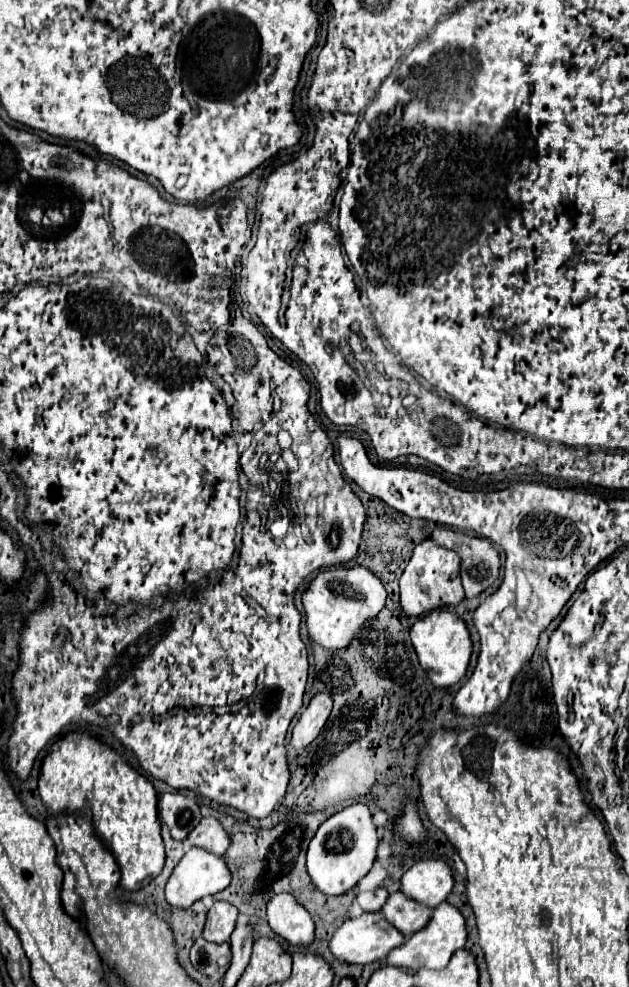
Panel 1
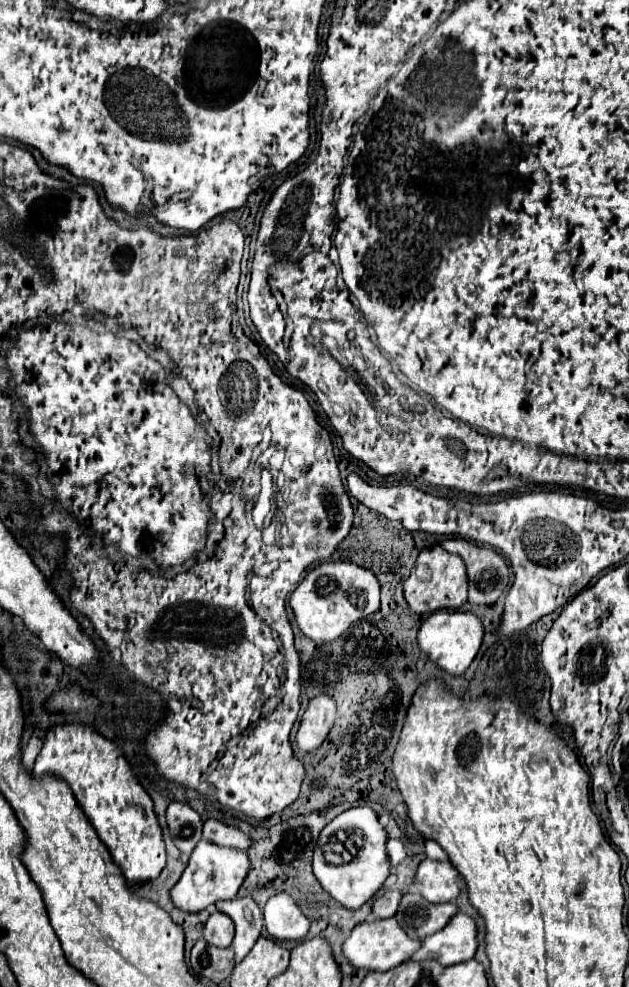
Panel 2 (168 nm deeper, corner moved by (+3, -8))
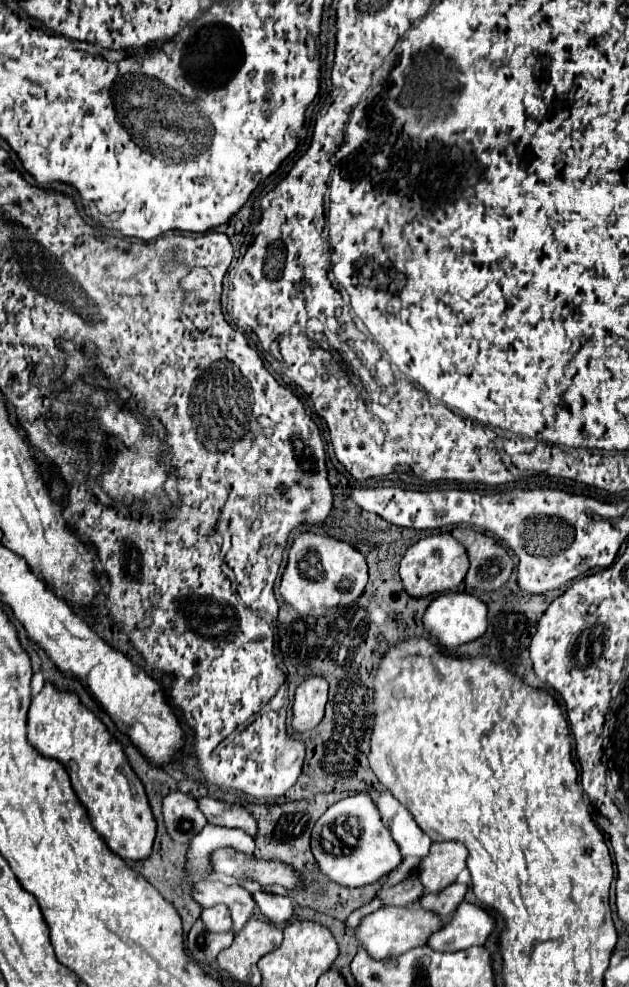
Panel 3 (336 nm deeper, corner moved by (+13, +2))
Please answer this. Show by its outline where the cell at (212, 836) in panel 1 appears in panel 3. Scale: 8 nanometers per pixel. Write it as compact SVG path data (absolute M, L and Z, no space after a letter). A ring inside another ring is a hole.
M199 798L199 808L205 814L209 824L227 826L227 828L241 828L249 836L257 834L257 822L251 818L251 814L237 802L225 802L215 798Z

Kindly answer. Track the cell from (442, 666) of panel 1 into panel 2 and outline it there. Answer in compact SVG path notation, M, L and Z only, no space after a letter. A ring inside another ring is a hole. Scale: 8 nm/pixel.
M439 610L421 624L417 634L417 644L421 652L425 652L433 664L437 664L451 676L461 676L469 668L481 646L481 640L483 640L483 626L471 612Z

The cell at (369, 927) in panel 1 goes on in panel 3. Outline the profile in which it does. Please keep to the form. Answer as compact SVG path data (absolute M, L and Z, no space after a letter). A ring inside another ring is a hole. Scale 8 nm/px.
M383 906L377 912L361 920L361 926L355 930L355 938L359 940L361 946L367 948L367 952L375 960L385 960L385 958L393 958L403 952L409 952L411 948L425 946L427 938L435 934L435 930L441 930L443 924L445 924L443 918L423 908L387 908Z

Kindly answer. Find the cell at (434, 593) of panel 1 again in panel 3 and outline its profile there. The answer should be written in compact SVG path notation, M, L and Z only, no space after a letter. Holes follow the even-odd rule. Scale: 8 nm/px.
M449 532L443 534L435 534L435 536L427 536L421 538L419 542L415 542L403 556L401 560L401 580L405 586L405 592L409 596L429 596L435 592L445 592L445 590L453 590L457 588L465 574L469 570L469 558L467 558L467 550L463 548L461 542L457 542Z

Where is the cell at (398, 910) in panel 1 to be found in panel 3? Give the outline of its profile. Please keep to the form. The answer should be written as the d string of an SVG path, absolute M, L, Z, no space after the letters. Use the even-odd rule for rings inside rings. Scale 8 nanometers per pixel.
M455 882L437 894L431 894L431 892L423 894L423 898L417 904L425 910L439 914L441 918L449 918L453 914L453 910L463 902L465 894L467 894L467 884Z

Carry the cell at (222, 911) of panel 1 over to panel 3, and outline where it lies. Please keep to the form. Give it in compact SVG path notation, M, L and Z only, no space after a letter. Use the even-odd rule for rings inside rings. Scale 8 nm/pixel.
M217 904L211 908L205 908L201 912L201 920L205 922L205 926L213 932L227 932L233 928L233 920L231 920L231 912L227 906Z

